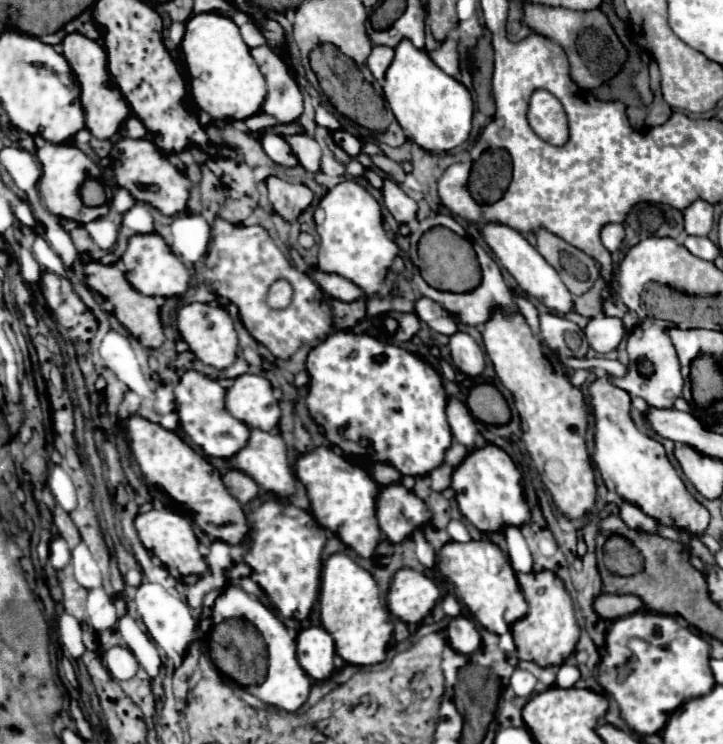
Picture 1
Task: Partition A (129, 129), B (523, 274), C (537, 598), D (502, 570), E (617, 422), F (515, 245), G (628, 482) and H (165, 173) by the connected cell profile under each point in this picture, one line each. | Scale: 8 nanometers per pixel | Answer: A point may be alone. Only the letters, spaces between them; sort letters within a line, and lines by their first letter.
A
B F
C
D
E G
H

